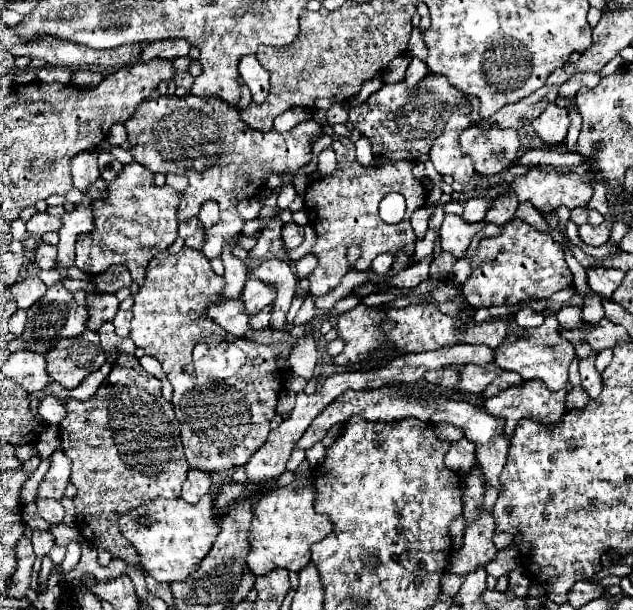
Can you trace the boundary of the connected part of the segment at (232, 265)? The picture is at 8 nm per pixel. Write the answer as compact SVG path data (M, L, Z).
M224 245L222 249L222 263L224 263L224 279L226 279L226 287L224 287L224 297L226 299L236 299L240 297L242 289L244 289L244 283L248 279L248 267L242 259L236 259L232 257L230 253L230 245Z

